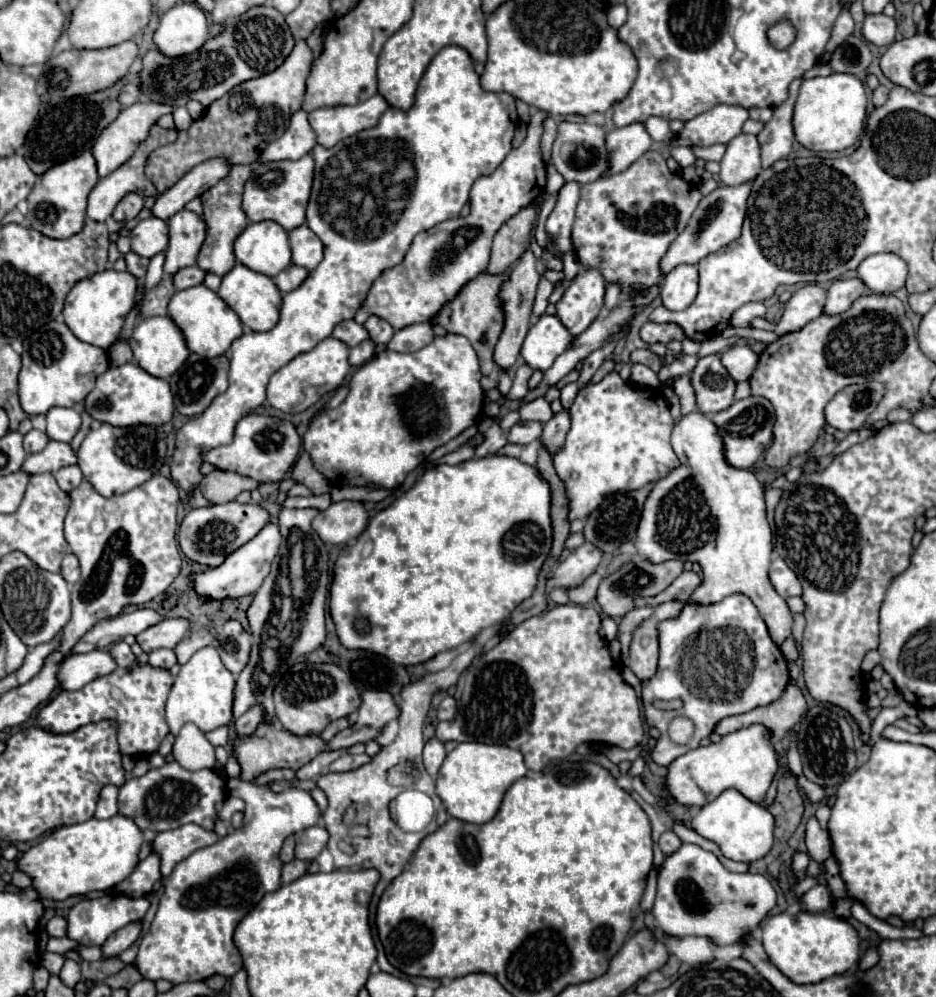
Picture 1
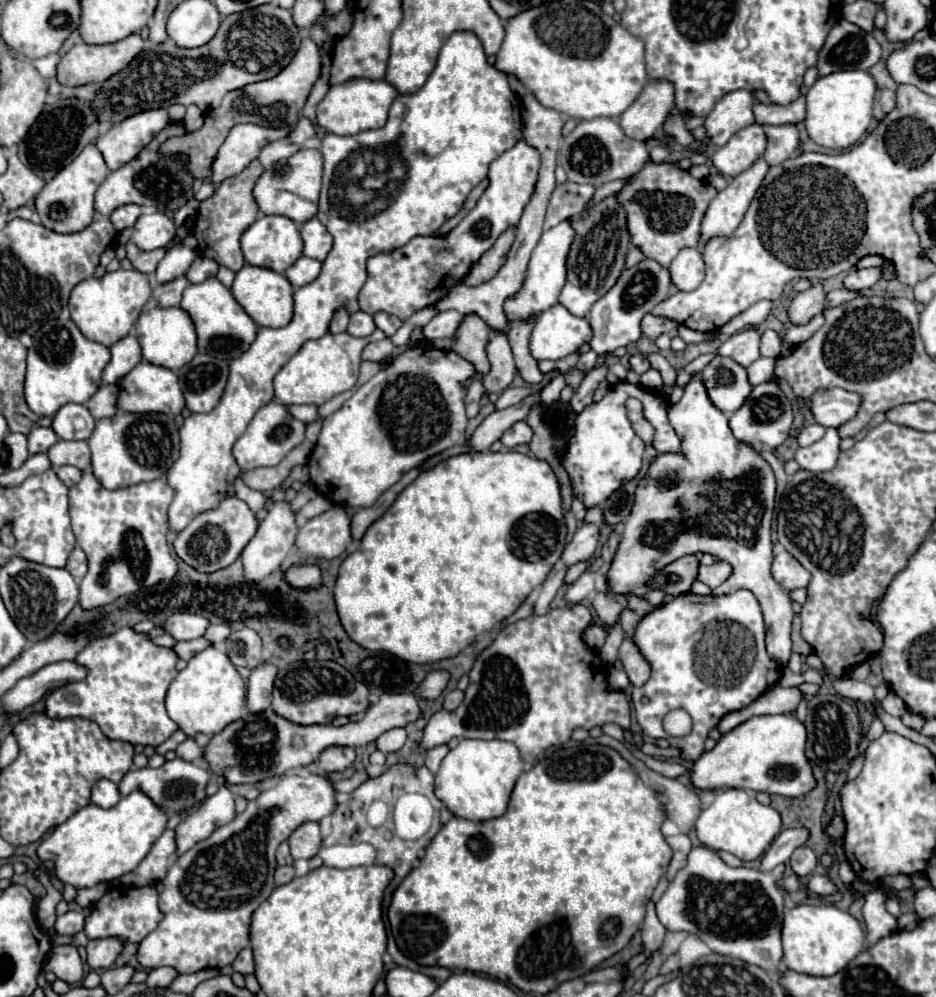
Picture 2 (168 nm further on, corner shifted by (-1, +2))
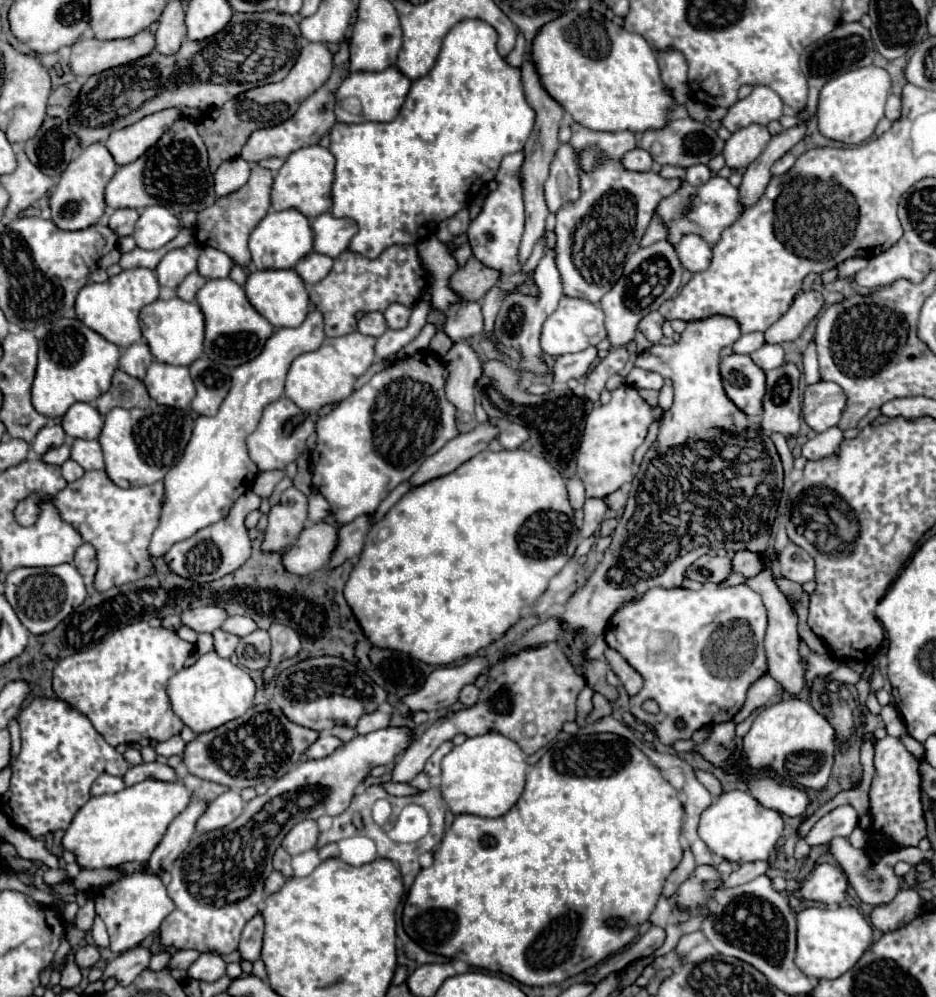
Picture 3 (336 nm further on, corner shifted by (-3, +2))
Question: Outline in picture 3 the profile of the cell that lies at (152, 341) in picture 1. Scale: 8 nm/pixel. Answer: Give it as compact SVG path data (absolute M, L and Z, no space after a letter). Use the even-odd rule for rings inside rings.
M173 297L169 301L157 299L151 305L145 305L141 309L139 319L141 319L143 337L149 343L151 353L157 361L169 363L169 365L191 365L195 359L203 355L205 319L197 303L189 303L179 297Z

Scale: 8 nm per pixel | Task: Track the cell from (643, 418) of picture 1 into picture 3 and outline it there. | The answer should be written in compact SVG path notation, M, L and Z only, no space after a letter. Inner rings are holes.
M621 385L611 391L611 401L595 407L587 415L577 455L577 477L583 481L587 497L603 499L633 479L633 453L643 443L655 417L661 417L659 407L651 407L631 385Z

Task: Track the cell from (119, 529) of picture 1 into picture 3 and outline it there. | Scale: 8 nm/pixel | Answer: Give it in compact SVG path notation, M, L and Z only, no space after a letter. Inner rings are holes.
M85 471L79 481L67 483L67 487L55 497L29 495L27 499L23 499L15 507L15 521L23 527L33 525L41 513L41 501L53 499L61 519L73 525L81 533L83 541L89 541L97 549L99 569L95 575L95 587L99 591L105 591L113 585L123 585L153 573L147 547L155 527L159 525L163 493L165 489L161 481L145 487L121 489L107 477L105 471Z

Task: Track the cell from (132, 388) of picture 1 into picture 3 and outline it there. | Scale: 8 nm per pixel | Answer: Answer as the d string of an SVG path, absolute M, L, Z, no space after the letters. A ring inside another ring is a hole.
M153 361L143 381L149 395L161 405L187 409L195 397L195 385L187 367L175 367Z

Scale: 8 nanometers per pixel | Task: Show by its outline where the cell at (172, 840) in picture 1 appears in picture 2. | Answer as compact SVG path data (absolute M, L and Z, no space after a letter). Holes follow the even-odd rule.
M221 785L221 789L215 795L211 795L197 811L187 815L175 827L175 841L177 841L175 855L185 853L197 841L203 841L221 825L227 825L229 821L233 821L233 817L235 817L233 793Z

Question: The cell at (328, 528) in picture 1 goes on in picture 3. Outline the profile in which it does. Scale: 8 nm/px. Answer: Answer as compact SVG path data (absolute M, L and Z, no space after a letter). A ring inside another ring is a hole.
M315 523L301 531L295 545L281 553L281 563L289 573L307 575L323 569L337 545L337 529L329 523Z

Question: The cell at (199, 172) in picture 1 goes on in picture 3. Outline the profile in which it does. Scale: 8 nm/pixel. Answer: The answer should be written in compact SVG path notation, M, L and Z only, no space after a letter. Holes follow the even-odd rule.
M341 41L341 51L333 57L333 73L331 77L327 79L327 83L317 89L307 101L303 101L297 109L297 113L287 119L283 125L275 125L275 127L269 127L269 129L259 129L255 131L247 145L243 147L241 155L245 161L251 161L251 163L257 163L261 159L269 159L269 157L283 157L287 159L293 151L301 149L301 147L309 147L309 145L317 145L321 141L323 135L327 135L331 131L331 127L337 123L335 119L335 113L333 113L333 107L335 107L335 91L339 89L341 81L349 75L349 45L345 41Z

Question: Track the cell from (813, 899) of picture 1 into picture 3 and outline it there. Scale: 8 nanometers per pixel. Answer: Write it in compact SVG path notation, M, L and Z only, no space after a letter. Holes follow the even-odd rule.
M817 865L811 875L799 883L793 893L801 901L817 901L823 905L839 905L847 895L847 879L843 871L835 865Z

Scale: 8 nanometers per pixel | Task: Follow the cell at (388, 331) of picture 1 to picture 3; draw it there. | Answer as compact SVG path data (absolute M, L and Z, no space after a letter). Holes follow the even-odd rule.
M393 303L385 309L385 319L387 319L387 325L391 329L403 329L409 321L409 315L411 315L411 309L405 307L405 305L399 305L399 303Z

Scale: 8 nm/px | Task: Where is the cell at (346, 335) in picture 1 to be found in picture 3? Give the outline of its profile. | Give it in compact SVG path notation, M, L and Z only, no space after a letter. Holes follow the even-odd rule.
M367 313L359 319L359 333L363 335L371 335L371 337L381 337L387 331L387 321L383 317L383 313Z

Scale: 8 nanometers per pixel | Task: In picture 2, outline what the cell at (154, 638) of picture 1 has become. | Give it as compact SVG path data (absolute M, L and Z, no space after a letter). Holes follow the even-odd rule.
M173 613L171 617L167 617L161 627L165 629L165 633L169 633L175 641L189 641L195 637L201 637L207 627L209 621L201 615L191 615L191 613Z

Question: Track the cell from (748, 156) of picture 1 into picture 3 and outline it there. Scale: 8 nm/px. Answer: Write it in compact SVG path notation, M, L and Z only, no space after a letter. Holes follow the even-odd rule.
M747 125L731 135L731 139L725 143L723 157L727 161L727 167L731 169L745 169L749 167L765 149L771 135L765 125Z

